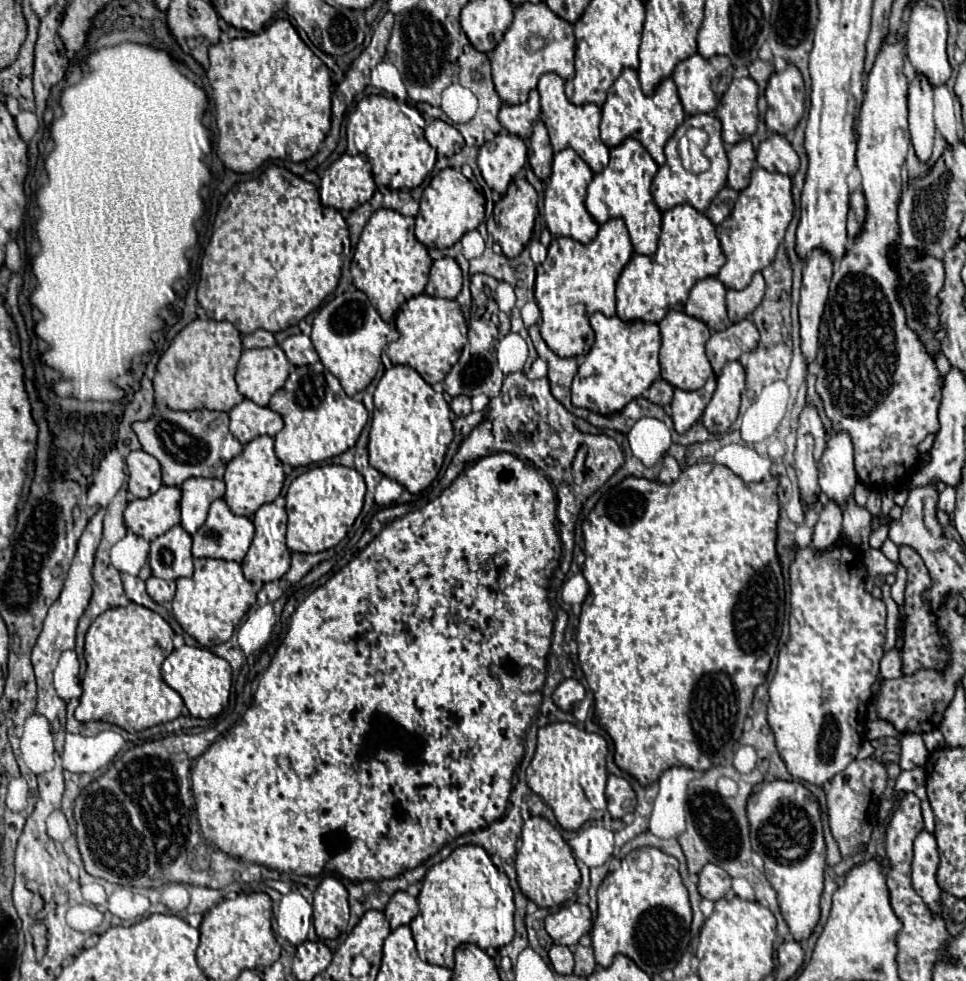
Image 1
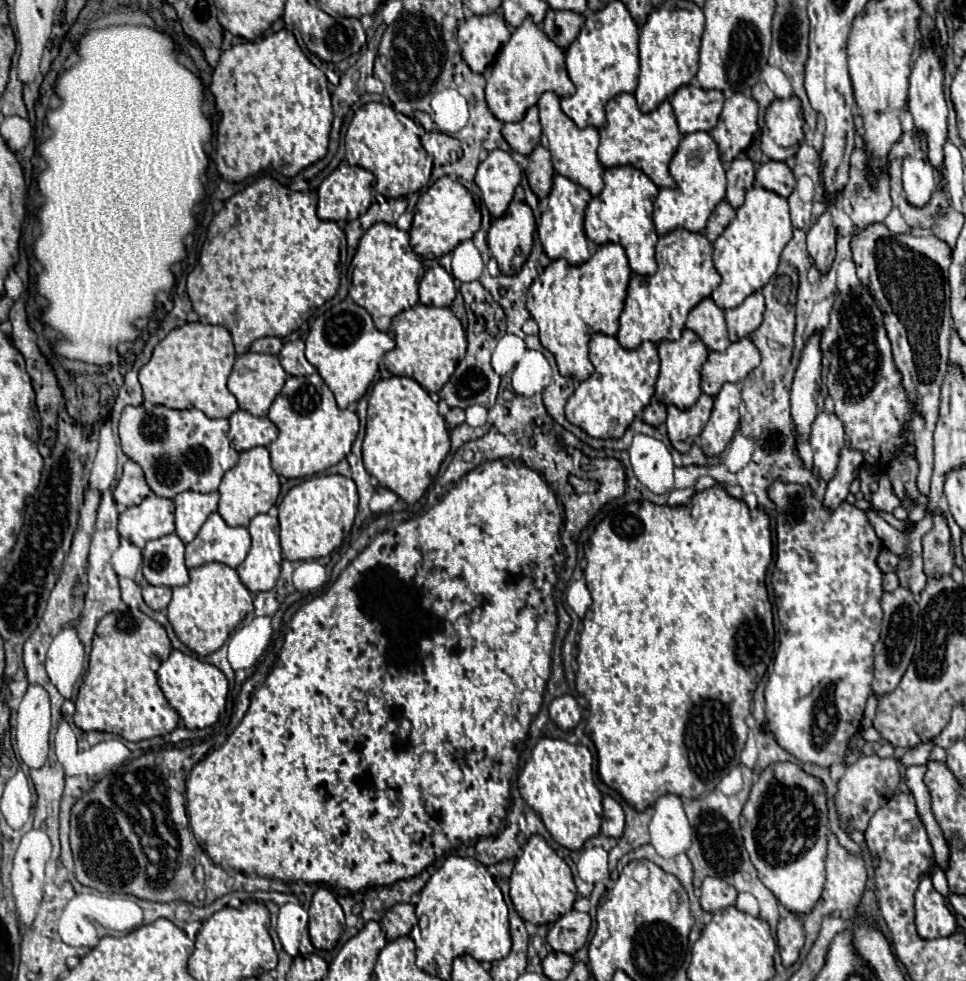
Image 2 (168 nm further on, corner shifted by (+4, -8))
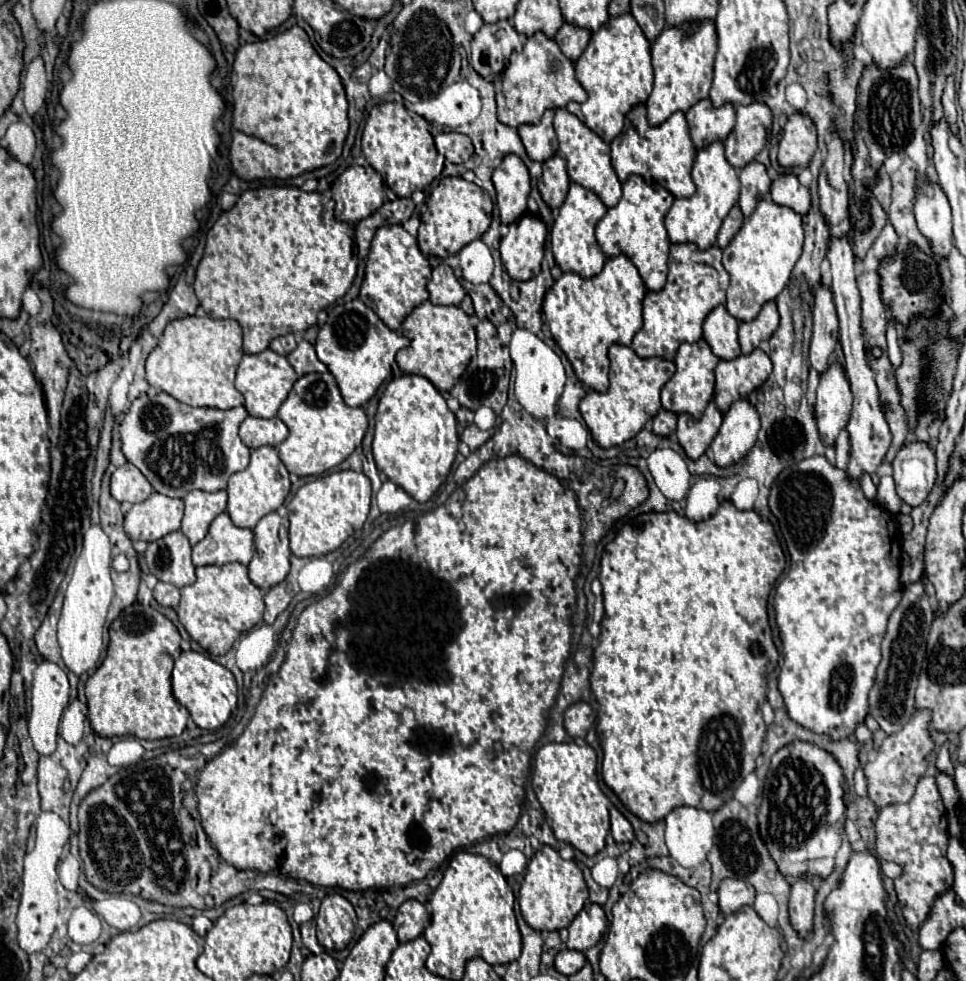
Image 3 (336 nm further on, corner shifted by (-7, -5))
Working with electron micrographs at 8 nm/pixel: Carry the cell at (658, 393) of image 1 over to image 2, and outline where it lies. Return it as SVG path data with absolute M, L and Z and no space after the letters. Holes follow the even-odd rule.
M652 400L642 412L642 420L650 426L660 426L666 420L666 406L660 404L658 400Z

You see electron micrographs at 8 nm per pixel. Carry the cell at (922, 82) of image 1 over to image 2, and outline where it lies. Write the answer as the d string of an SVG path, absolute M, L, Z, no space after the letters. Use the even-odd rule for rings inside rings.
M914 132L914 144L916 144L916 154L904 160L902 184L904 184L906 200L916 208L924 208L930 202L932 192L936 190L936 178L930 164L926 164L924 136Z

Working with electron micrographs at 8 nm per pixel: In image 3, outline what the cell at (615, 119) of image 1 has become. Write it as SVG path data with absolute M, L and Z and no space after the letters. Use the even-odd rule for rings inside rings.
M639 103L631 107L631 111L625 115L623 133L619 133L611 141L611 163L619 181L625 181L629 175L641 175L645 179L655 179L675 197L691 197L695 193L695 185L691 179L695 151L697 149L693 147L693 141L689 137L683 111L675 111L667 121L653 127L647 121L645 105Z

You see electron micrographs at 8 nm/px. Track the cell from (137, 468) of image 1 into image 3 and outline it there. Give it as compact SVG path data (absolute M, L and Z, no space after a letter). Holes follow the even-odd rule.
M125 463L111 475L111 495L119 503L123 501L141 503L141 501L147 501L151 493L153 493L153 487L133 463Z

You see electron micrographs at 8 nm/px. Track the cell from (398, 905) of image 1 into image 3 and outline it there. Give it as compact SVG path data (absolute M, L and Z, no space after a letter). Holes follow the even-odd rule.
M405 901L393 919L393 927L397 931L399 943L407 943L415 937L421 937L425 927L429 925L429 913L419 901Z

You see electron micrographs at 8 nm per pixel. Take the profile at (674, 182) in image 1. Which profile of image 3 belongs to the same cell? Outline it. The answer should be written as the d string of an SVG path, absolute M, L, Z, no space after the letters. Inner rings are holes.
M713 141L711 145L697 151L691 177L693 177L693 183L697 185L695 195L673 201L673 205L665 217L665 227L667 227L671 243L691 241L699 249L707 249L715 243L717 231L719 231L723 219L727 217L729 209L739 199L739 177L737 177L737 171L725 159L721 141Z

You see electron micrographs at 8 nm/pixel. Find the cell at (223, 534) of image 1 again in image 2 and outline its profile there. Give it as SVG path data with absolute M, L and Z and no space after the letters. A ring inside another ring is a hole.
M218 512L210 514L198 536L186 544L186 566L202 566L208 562L222 562L236 568L244 562L250 550L250 534L246 528L228 526Z

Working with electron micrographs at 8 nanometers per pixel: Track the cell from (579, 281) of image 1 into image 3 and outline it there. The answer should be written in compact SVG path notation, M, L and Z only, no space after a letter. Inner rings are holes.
M627 255L609 257L605 267L595 277L581 277L577 273L563 273L543 297L543 319L555 339L571 361L581 383L593 391L607 391L609 387L609 359L607 349L613 343L631 345L633 335L641 329L641 301L645 297L645 283L637 267Z

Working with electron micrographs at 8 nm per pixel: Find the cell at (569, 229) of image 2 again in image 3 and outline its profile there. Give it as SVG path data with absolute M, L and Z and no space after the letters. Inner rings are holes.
M577 183L569 185L569 193L563 205L559 207L559 215L551 229L551 247L561 271L573 271L573 273L579 273L581 277L593 277L601 273L605 263L605 253L599 249L595 241L595 225L605 213L607 213L607 207L591 189L585 189Z

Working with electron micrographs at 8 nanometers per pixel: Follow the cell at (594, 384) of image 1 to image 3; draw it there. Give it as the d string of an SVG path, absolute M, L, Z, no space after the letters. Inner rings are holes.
M611 345L609 347L609 361L611 361L611 375L609 375L609 389L605 393L591 391L581 399L579 413L583 421L587 423L593 439L601 447L613 447L621 445L627 439L633 439L659 409L661 409L661 387L669 377L673 375L675 363L661 359L661 357L649 357L641 359L635 355L635 351L627 345Z

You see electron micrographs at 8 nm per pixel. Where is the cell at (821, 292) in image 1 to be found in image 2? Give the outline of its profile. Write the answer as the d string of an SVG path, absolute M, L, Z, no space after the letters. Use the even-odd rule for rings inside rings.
M824 210L806 234L808 252L816 260L814 266L820 272L826 272L832 266L832 260L836 256L836 236L838 234L836 234L834 222L832 222L832 214L830 214L830 210Z

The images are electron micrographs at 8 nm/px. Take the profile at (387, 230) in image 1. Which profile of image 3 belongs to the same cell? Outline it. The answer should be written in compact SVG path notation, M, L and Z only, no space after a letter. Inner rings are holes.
M385 225L377 229L371 241L371 251L367 257L367 269L359 299L365 301L365 305L369 305L381 317L381 321L389 325L389 329L397 331L405 317L429 297L425 289L429 277L431 265L427 257L423 257L423 253L419 251L417 239L411 237L401 225Z

